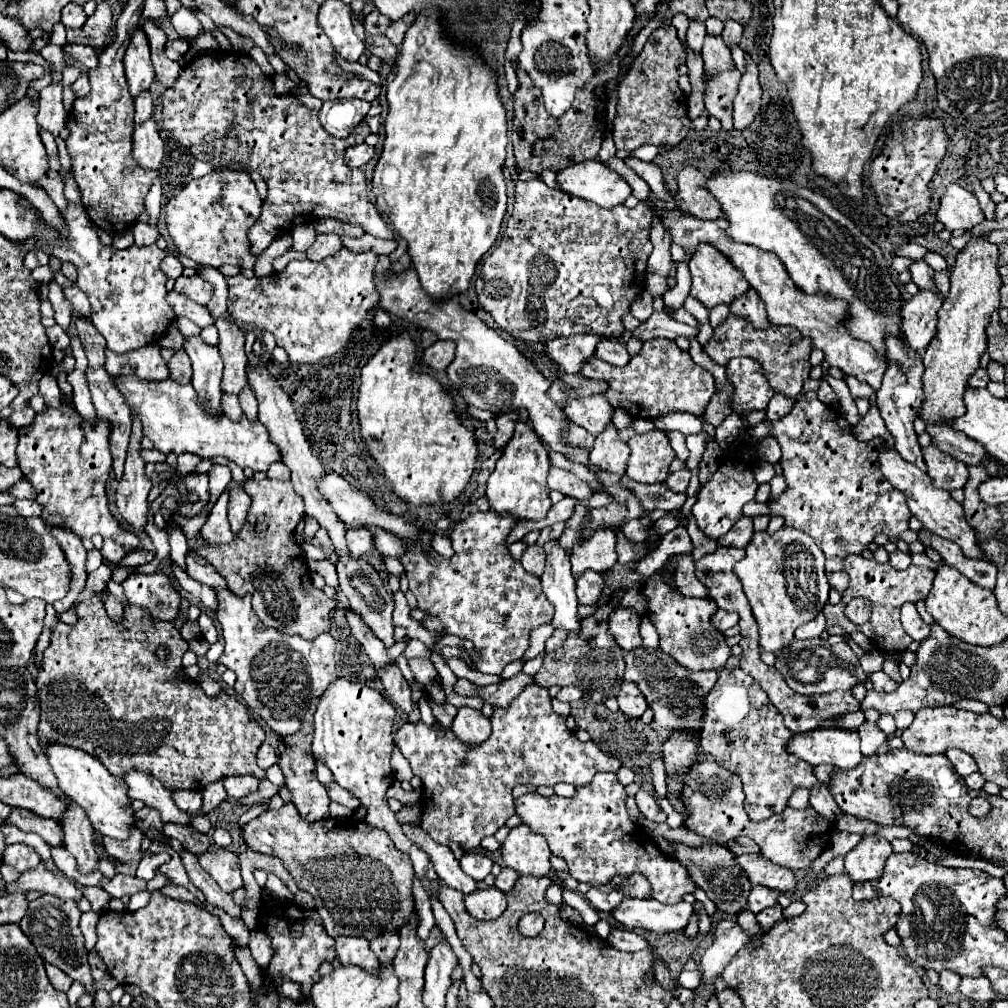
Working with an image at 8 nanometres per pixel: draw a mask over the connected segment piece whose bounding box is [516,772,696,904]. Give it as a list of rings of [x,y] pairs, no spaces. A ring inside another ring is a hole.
[[[598,772],[588,786],[576,788],[576,796],[544,798],[538,792],[520,796],[516,800],[516,814],[536,834],[544,834],[554,856],[566,860],[570,874],[578,882],[592,886],[608,884],[614,876],[644,874],[650,882],[650,898],[662,904],[678,904],[684,894],[692,894],[696,884],[690,880],[686,868],[676,860],[666,858],[654,838],[630,820],[626,812],[626,790],[614,772]]]

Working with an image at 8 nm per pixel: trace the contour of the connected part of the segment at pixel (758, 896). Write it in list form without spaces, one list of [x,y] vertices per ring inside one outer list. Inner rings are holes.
[[[754,886],[750,896],[748,896],[748,902],[746,902],[746,910],[758,914],[762,912],[764,908],[770,908],[770,906],[776,906],[778,902],[778,892],[776,890],[770,890],[766,886]]]

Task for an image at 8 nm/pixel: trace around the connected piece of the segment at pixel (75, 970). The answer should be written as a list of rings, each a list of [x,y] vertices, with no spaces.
[[[42,896],[40,900],[30,902],[26,916],[20,920],[22,932],[30,938],[30,942],[36,946],[40,956],[48,962],[66,972],[72,980],[80,980],[86,984],[90,994],[94,992],[92,976],[90,976],[90,964],[88,964],[88,950],[84,948],[84,936],[78,928],[78,920],[82,916],[82,910],[74,900],[62,900],[56,896]]]

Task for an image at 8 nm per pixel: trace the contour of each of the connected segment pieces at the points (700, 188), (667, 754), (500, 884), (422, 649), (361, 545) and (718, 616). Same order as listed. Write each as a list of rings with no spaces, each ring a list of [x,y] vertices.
[[[686,166],[678,174],[678,196],[684,200],[692,216],[700,220],[716,220],[722,216],[722,208],[716,202],[716,198],[712,198],[712,194],[704,190],[706,180],[708,178],[702,170],[694,166]]]
[[[672,732],[668,742],[664,744],[664,764],[666,764],[666,780],[670,784],[668,788],[668,800],[670,804],[680,812],[684,812],[680,790],[682,790],[682,778],[690,770],[690,766],[698,760],[698,736],[696,734],[684,734],[684,732]]]
[[[502,868],[502,872],[500,872],[500,876],[496,876],[496,888],[500,888],[500,890],[504,890],[504,892],[508,892],[512,886],[514,886],[514,882],[516,882],[516,878],[518,878],[518,874],[512,870],[512,868]]]
[[[410,640],[410,644],[406,646],[406,650],[404,650],[404,656],[406,658],[430,658],[430,650],[428,650],[428,646],[424,646],[422,642],[418,642],[418,640]]]
[[[366,528],[348,530],[346,540],[348,540],[348,548],[350,548],[350,552],[352,552],[354,558],[360,558],[362,554],[374,550],[374,536]]]
[[[718,610],[716,614],[714,614],[714,618],[712,618],[712,626],[716,628],[716,630],[728,630],[728,628],[732,628],[732,626],[736,626],[738,624],[738,612],[726,612],[726,610]]]

